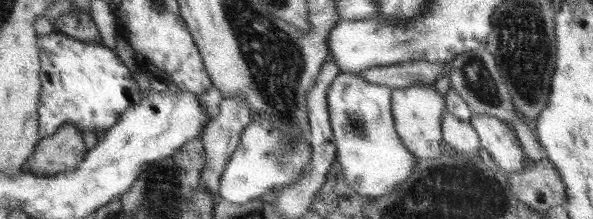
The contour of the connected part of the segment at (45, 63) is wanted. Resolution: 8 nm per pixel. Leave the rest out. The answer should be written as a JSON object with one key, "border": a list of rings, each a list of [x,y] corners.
{"border":[[[53,32],[49,35],[38,35],[39,48],[39,78],[41,80],[41,92],[39,93],[38,108],[38,132],[40,139],[51,136],[63,124],[73,124],[81,130],[108,130],[119,122],[120,116],[129,107],[142,101],[141,90],[133,74],[119,59],[116,51],[107,48],[104,44],[81,42],[68,37],[61,32]]]}

